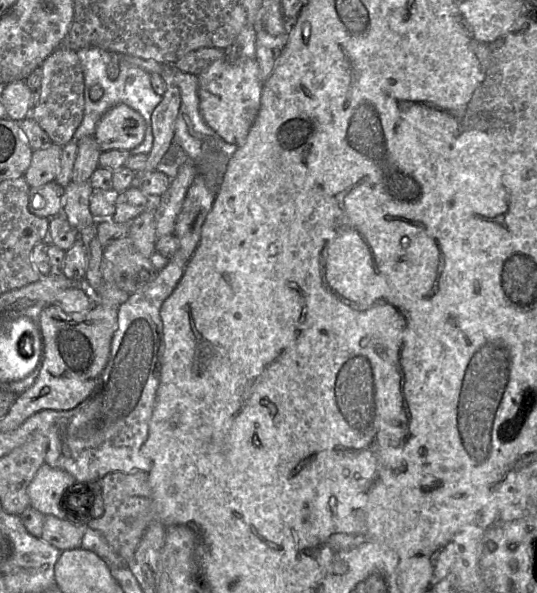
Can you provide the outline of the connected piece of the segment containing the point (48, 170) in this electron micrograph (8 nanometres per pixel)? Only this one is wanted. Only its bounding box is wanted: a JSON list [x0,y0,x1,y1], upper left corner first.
[24,143,62,187]

